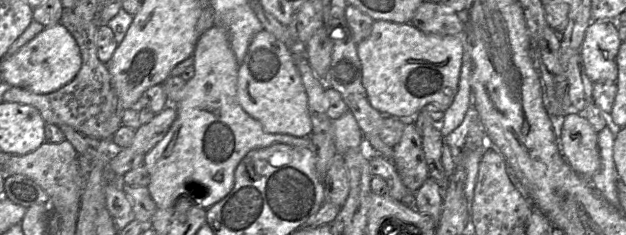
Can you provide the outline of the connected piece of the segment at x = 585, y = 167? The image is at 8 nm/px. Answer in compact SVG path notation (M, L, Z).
M577 113L568 114L562 126L561 144L565 159L581 176L591 178L601 167L598 133Z

